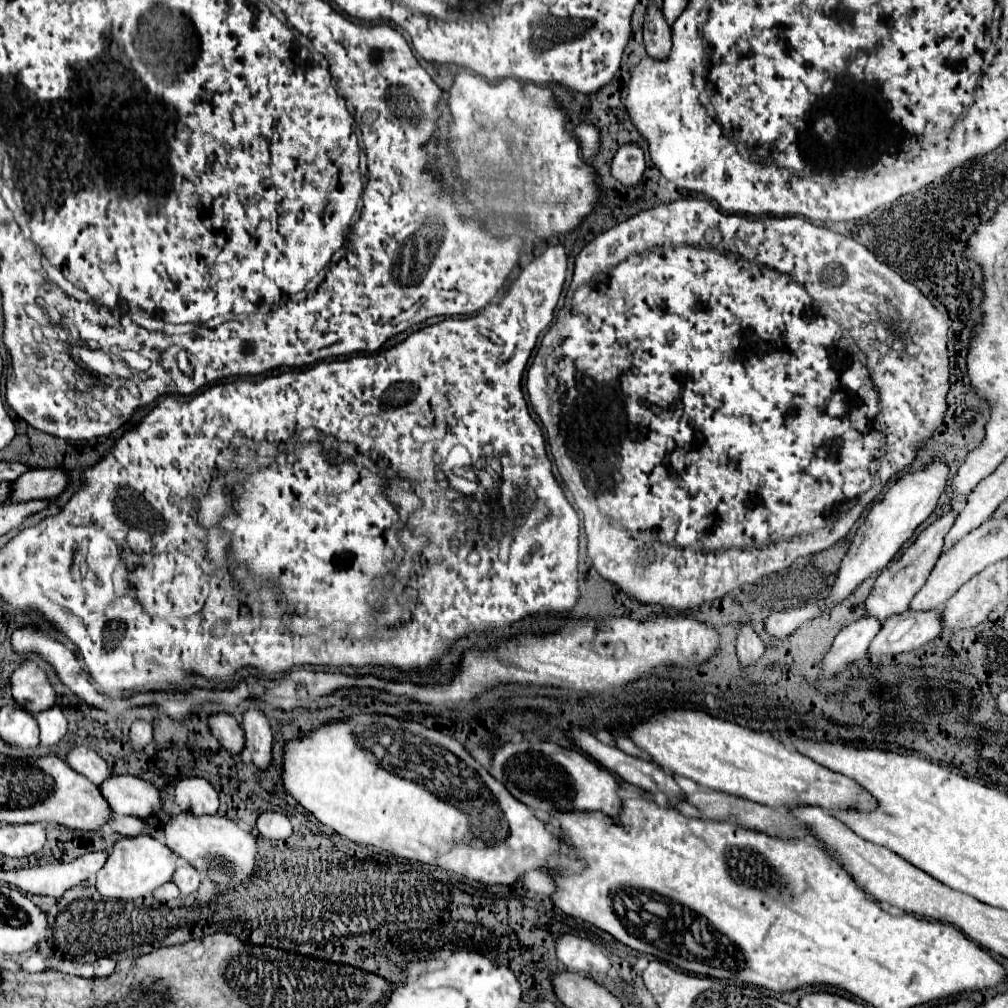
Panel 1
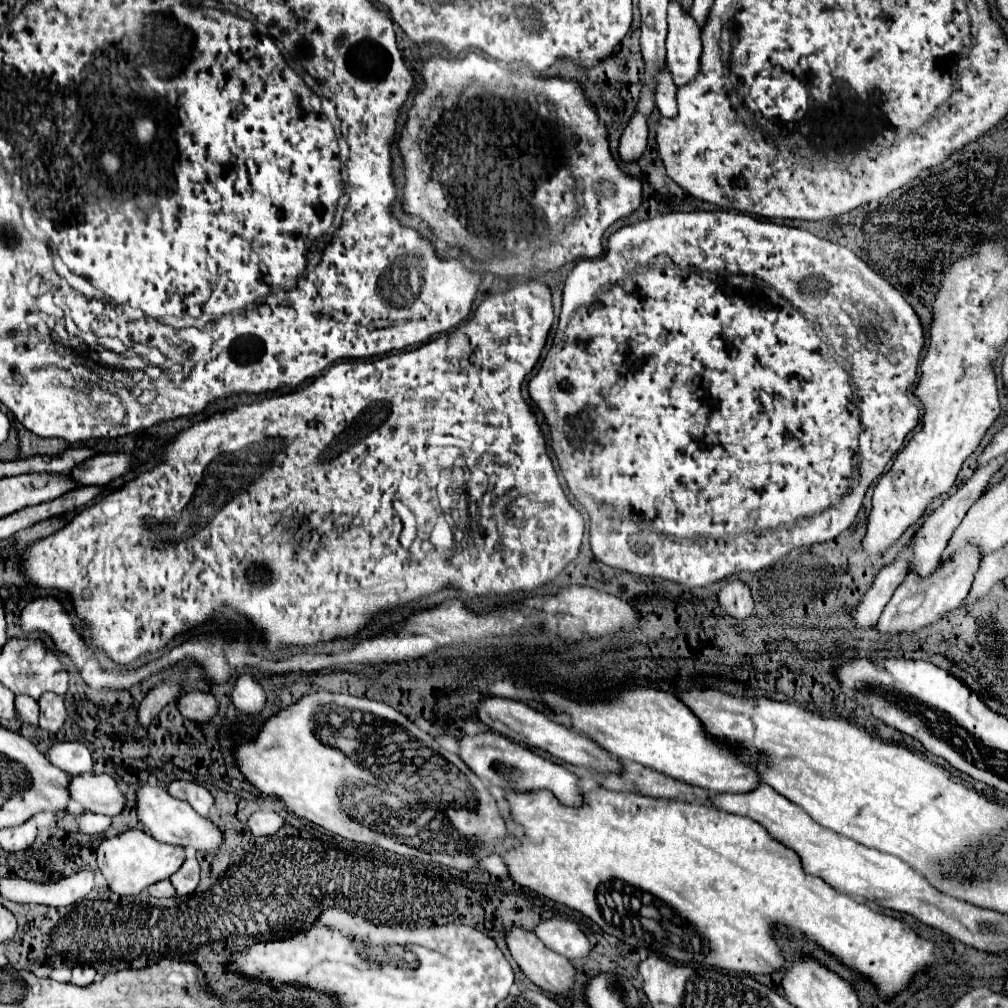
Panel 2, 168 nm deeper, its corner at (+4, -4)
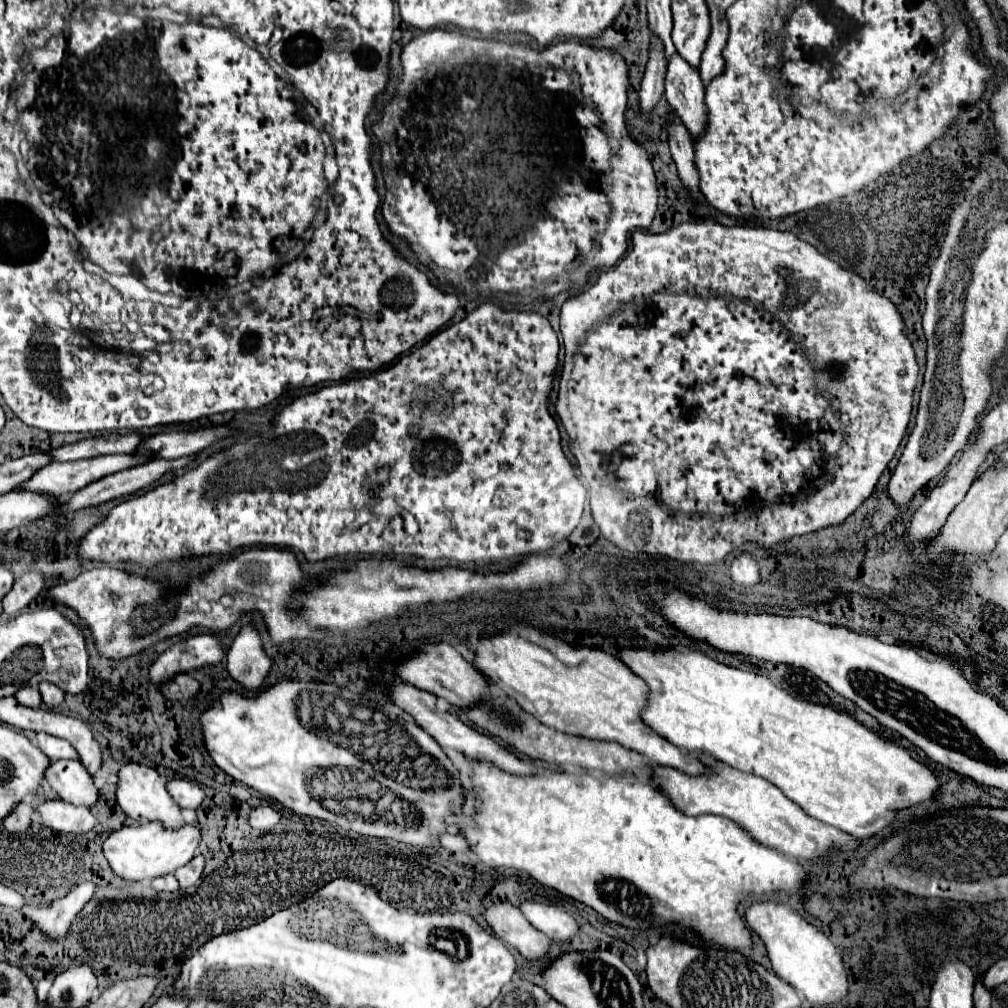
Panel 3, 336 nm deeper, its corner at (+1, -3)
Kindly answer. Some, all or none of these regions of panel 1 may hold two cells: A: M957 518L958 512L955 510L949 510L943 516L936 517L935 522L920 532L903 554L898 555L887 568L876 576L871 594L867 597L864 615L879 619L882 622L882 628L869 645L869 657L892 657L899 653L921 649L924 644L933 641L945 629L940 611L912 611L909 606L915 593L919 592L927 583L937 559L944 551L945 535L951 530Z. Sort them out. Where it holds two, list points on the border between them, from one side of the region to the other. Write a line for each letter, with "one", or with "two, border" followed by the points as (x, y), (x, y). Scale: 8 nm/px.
A: two, border (909, 609), (891, 614), (882, 623)

